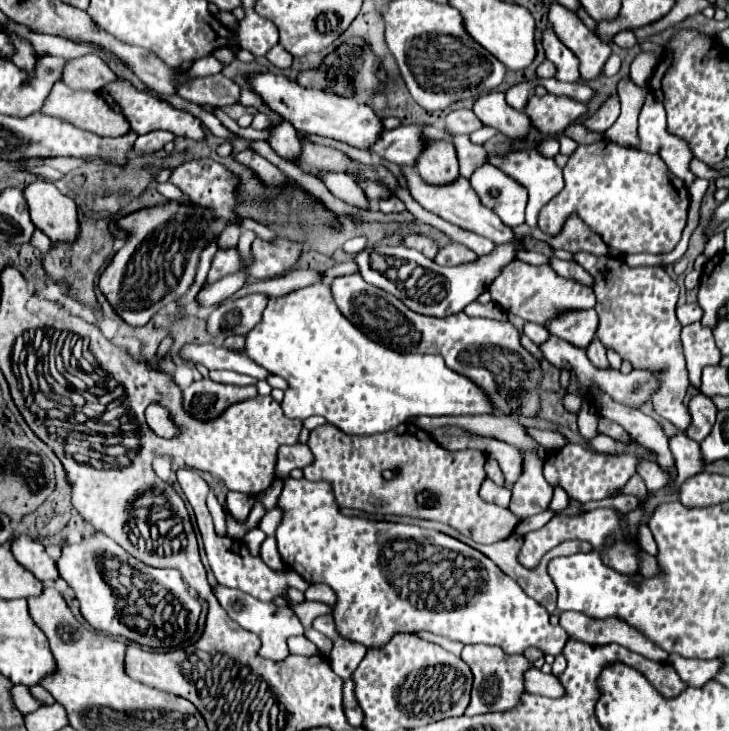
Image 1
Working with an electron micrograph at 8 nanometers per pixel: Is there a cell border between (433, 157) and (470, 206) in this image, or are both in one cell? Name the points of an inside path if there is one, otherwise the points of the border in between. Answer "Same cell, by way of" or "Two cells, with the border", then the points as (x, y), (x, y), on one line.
Two cells, with the border (415, 170), (419, 172), (422, 180), (430, 186), (449, 186), (460, 177)

